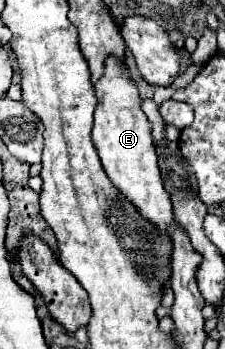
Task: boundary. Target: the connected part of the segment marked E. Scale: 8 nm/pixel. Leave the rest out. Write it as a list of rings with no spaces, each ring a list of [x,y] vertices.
[[[107,59],[105,61],[105,75],[99,79],[99,91],[97,91],[97,99],[99,99],[99,107],[95,111],[95,127],[93,127],[93,141],[99,153],[99,159],[105,167],[107,177],[113,181],[113,185],[125,195],[127,201],[131,201],[131,205],[135,205],[135,209],[139,209],[139,215],[147,221],[153,221],[153,225],[159,231],[169,231],[171,223],[173,223],[173,205],[171,205],[171,195],[165,191],[163,187],[163,179],[161,179],[161,171],[159,171],[159,163],[157,163],[157,153],[155,153],[155,145],[151,139],[151,123],[147,121],[145,113],[141,111],[141,99],[137,93],[135,83],[131,81],[127,67],[121,65],[117,59]]]

